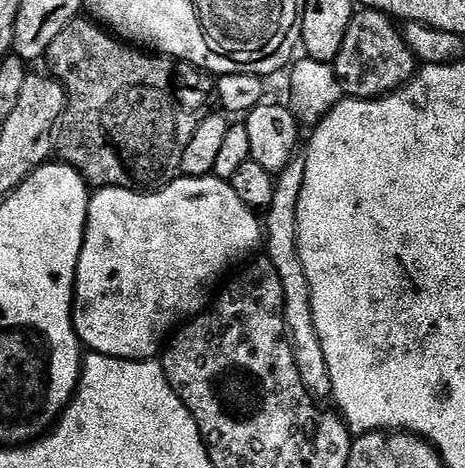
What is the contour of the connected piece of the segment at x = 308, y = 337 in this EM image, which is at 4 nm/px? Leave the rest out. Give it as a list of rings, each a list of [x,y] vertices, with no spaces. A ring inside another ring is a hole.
[[[296,160],[275,178],[273,204],[265,211],[265,246],[267,242],[266,261],[277,268],[283,284],[283,319],[287,325],[287,336],[295,350],[295,363],[301,372],[301,380],[305,388],[316,400],[330,399],[333,391],[329,368],[325,364],[325,352],[321,348],[321,340],[317,336],[309,276],[305,276],[305,264],[301,264],[299,251],[299,233],[297,232],[297,204],[301,196],[301,188],[305,184],[305,161]]]

